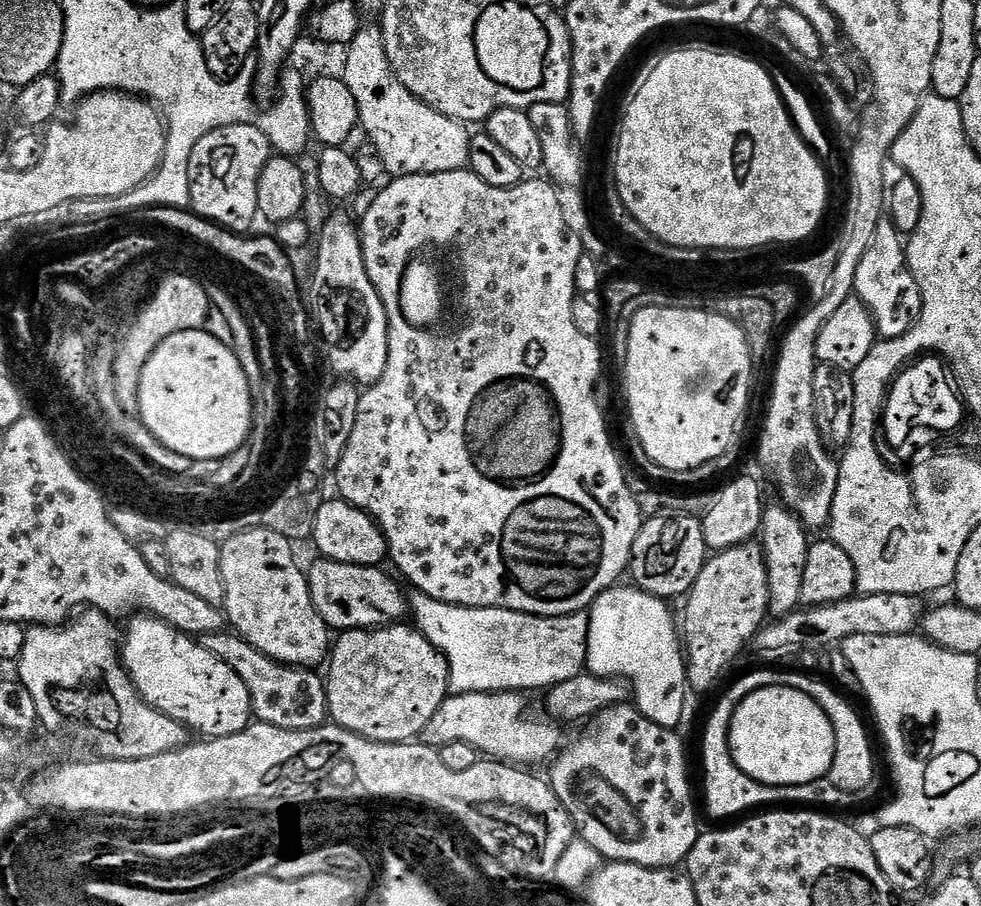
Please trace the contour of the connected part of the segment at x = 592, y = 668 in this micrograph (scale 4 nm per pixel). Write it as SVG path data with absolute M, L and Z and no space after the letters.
M635 586L620 587L607 588L587 609L587 671L593 676L627 680L634 707L643 716L650 718L650 722L658 722L658 726L663 728L679 729L690 689L677 621L676 624L672 621L672 612L661 597L652 596Z

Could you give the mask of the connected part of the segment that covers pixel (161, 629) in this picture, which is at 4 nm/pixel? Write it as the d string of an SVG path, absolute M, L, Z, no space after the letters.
M136 614L128 622L128 633L125 636L123 633L122 636L124 669L145 702L164 716L174 718L178 723L187 726L193 733L200 732L196 734L204 738L238 734L248 727L253 719L250 694L242 678L234 674L229 664L210 654L210 650L206 650L199 639L189 636L187 632L176 631L176 627L167 620L161 620L151 614Z

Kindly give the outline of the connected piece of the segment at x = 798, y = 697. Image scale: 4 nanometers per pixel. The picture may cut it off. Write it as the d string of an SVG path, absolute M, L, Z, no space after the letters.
M773 686L759 688L745 700L741 700L732 715L732 725L728 731L728 744L732 747L732 757L746 775L760 784L770 786L802 786L824 780L834 762L834 726L830 718L814 702L801 692L799 687L784 688Z

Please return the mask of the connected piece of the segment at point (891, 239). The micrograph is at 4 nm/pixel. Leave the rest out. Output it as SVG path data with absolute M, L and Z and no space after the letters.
M887 218L878 222L870 250L866 250L858 266L855 295L870 310L876 331L884 340L906 335L922 314L922 294L914 274L908 268L905 237Z

